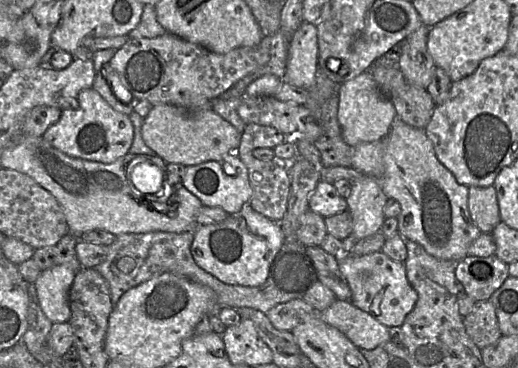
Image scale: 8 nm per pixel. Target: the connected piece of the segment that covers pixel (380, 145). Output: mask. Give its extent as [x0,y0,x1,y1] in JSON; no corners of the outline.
[352,118,481,262]

